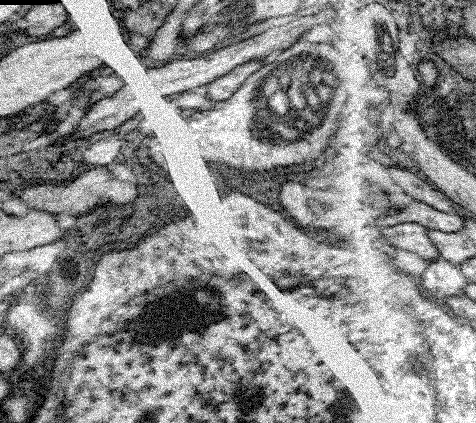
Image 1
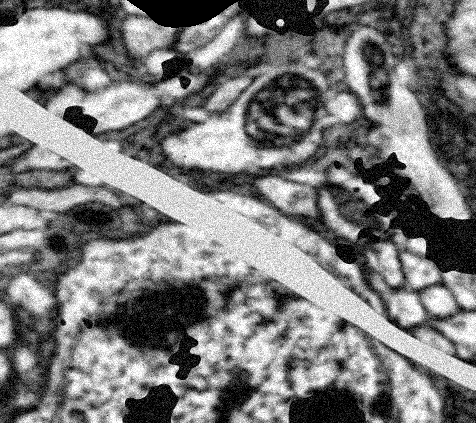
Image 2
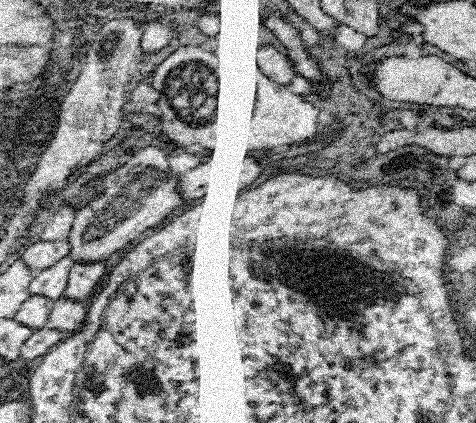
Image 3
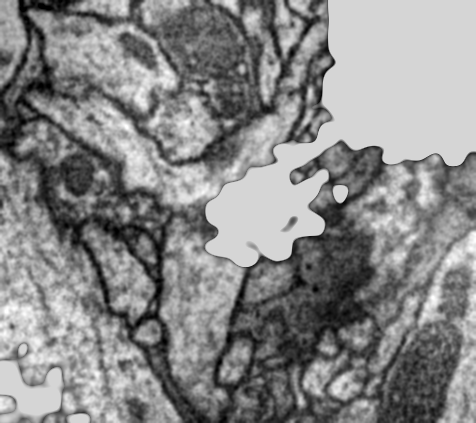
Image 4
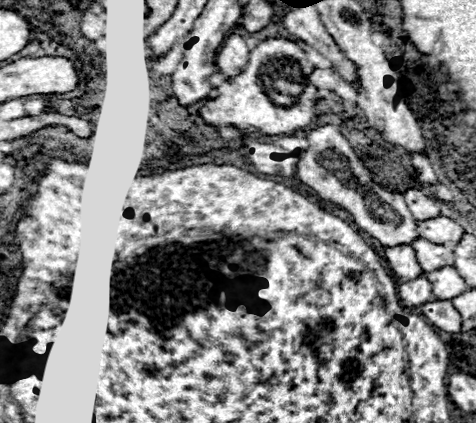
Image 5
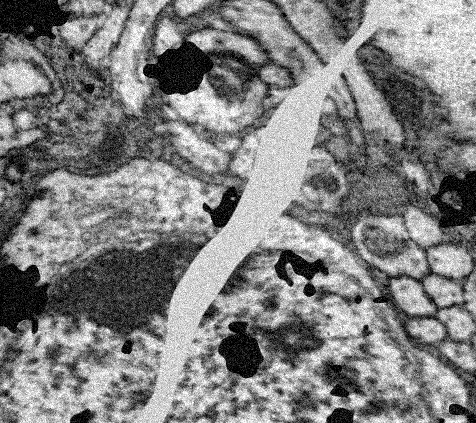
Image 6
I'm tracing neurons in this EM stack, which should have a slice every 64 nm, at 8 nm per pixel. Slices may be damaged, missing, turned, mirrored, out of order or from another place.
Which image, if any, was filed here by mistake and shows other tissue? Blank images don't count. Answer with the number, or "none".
4

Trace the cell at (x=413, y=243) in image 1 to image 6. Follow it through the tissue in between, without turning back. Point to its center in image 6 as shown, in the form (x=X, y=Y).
(x=409, y=294)

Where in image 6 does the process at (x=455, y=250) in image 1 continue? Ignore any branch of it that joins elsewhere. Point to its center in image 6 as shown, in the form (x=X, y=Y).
(x=443, y=292)

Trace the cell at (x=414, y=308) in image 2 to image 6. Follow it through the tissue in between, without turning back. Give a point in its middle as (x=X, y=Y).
(x=422, y=330)

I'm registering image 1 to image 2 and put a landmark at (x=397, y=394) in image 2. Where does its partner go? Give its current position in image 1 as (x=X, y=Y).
(x=435, y=348)

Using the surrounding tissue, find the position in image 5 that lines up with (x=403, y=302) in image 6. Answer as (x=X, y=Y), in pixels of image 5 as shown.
(x=400, y=273)

